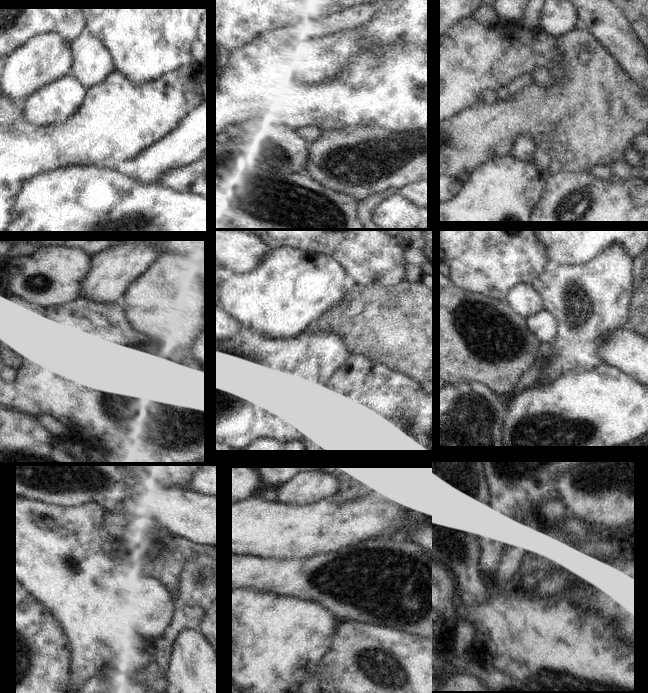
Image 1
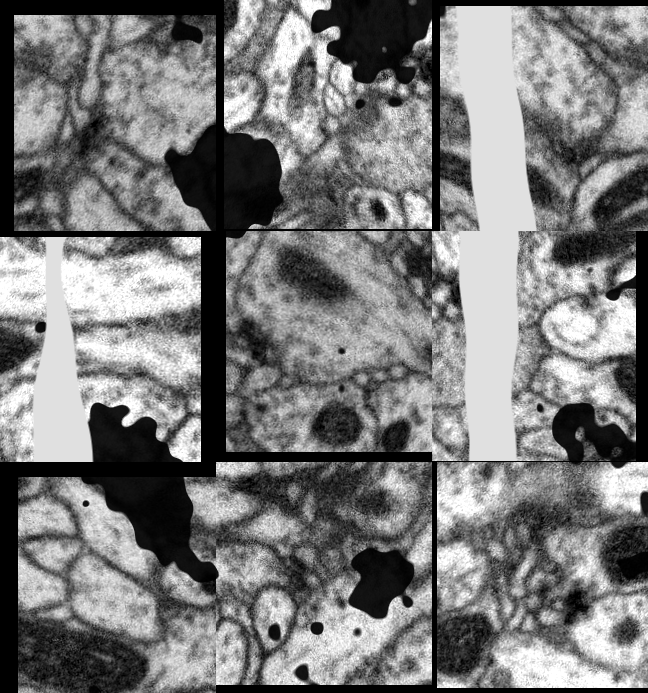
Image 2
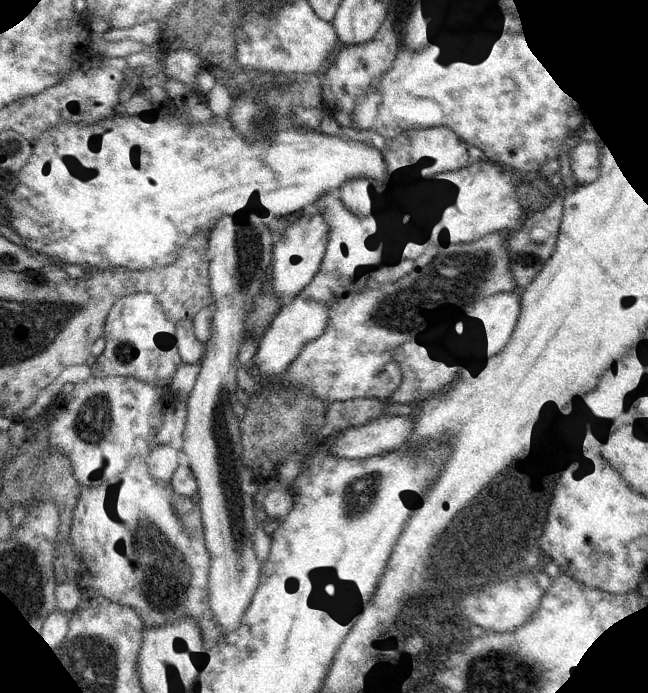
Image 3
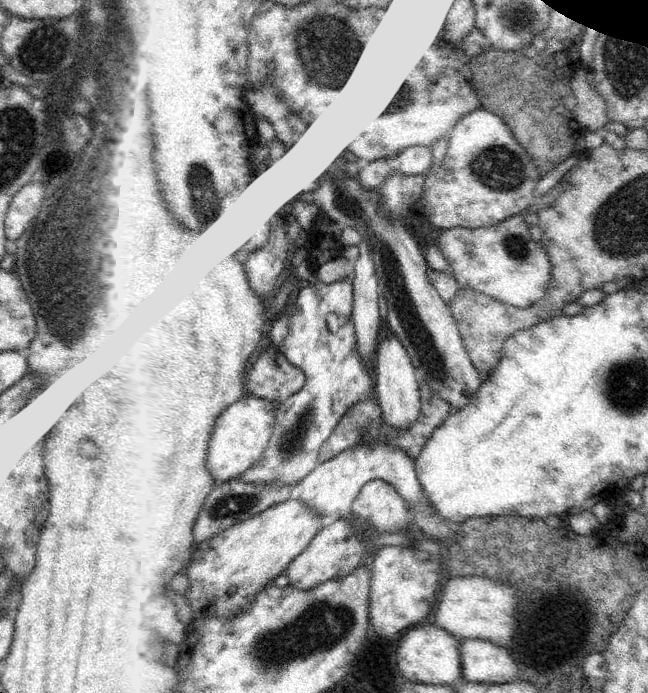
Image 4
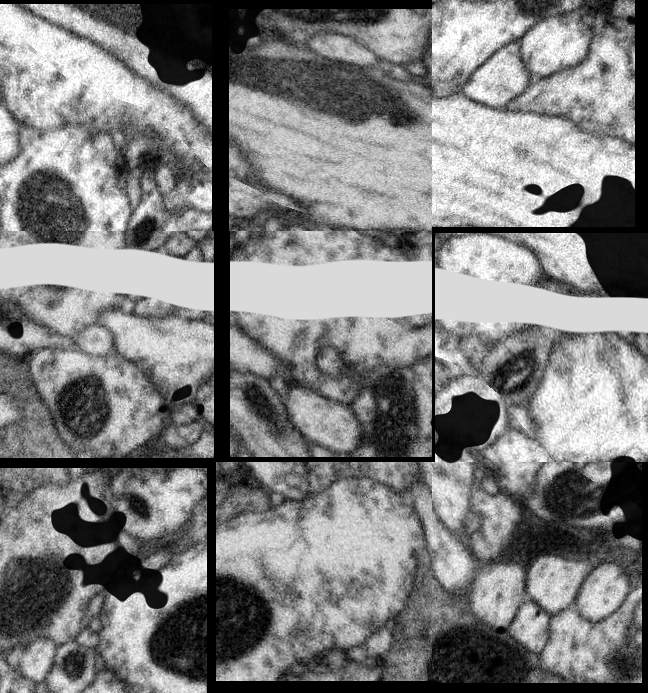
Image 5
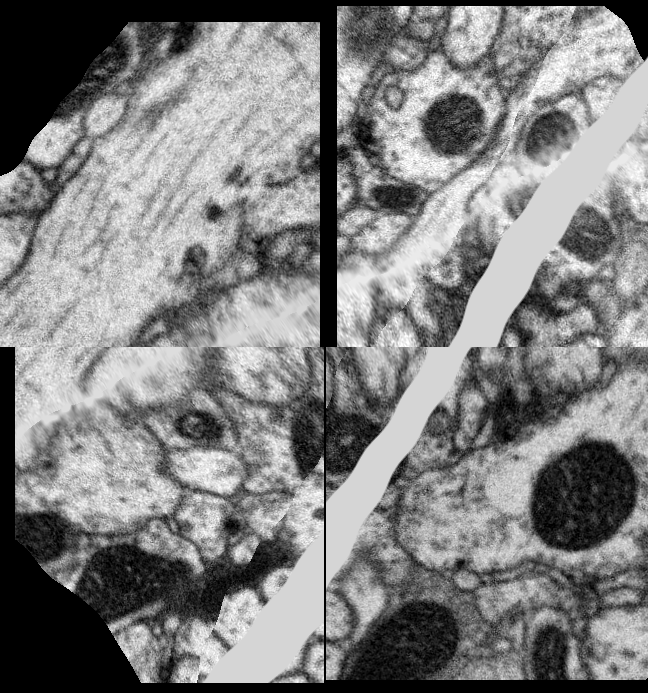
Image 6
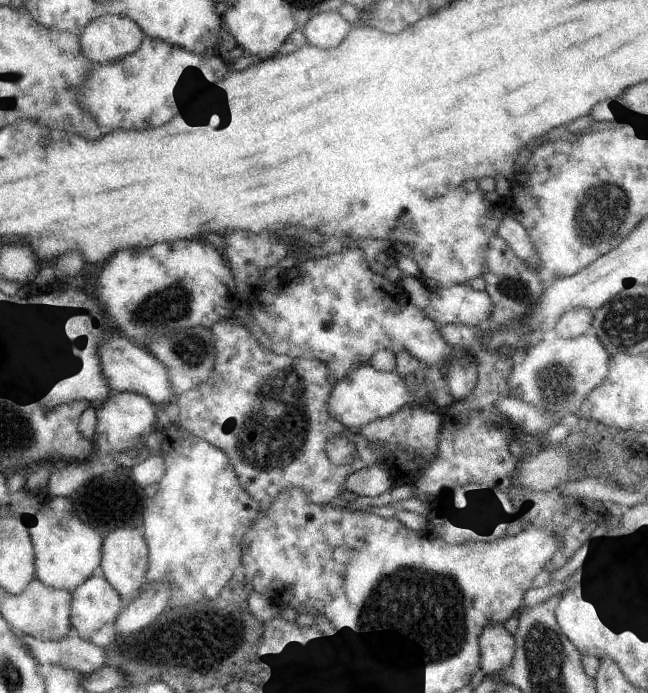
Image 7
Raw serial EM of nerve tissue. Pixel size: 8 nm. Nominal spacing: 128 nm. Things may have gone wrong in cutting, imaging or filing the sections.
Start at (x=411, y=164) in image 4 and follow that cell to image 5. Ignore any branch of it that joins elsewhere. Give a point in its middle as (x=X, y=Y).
(x=95, y=340)

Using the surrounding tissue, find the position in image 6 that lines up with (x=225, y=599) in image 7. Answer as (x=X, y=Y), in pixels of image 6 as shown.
(x=425, y=587)

